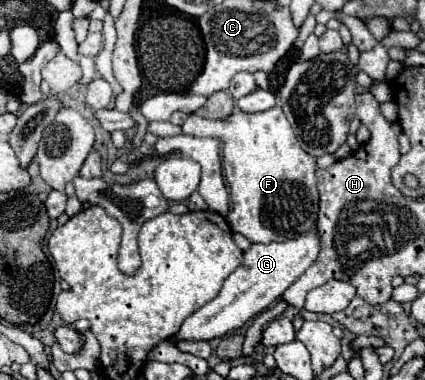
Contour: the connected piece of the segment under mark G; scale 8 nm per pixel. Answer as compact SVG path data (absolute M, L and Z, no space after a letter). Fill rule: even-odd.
M311 230L309 234L299 236L295 240L251 244L251 248L243 252L245 256L243 264L227 276L217 298L213 298L203 308L199 308L193 316L189 316L175 338L177 340L179 338L181 340L211 340L211 338L221 338L241 328L249 318L267 310L273 300L281 298L285 288L293 284L293 280L297 280L313 264L313 260L317 258L317 252L319 252L317 230Z

